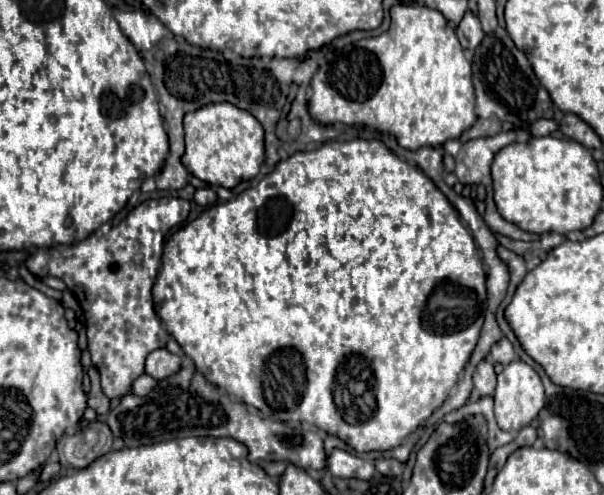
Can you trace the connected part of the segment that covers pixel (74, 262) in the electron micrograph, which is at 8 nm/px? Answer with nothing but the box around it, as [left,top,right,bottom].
[25,199,189,399]

